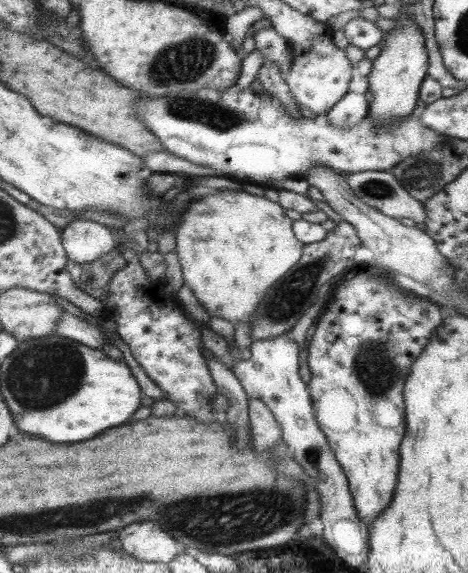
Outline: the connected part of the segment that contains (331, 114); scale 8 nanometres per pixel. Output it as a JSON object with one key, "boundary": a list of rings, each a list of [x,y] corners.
{"boundary":[[[347,91],[328,108],[326,120],[336,127],[347,128],[367,115],[368,108],[367,93],[357,94]]]}

